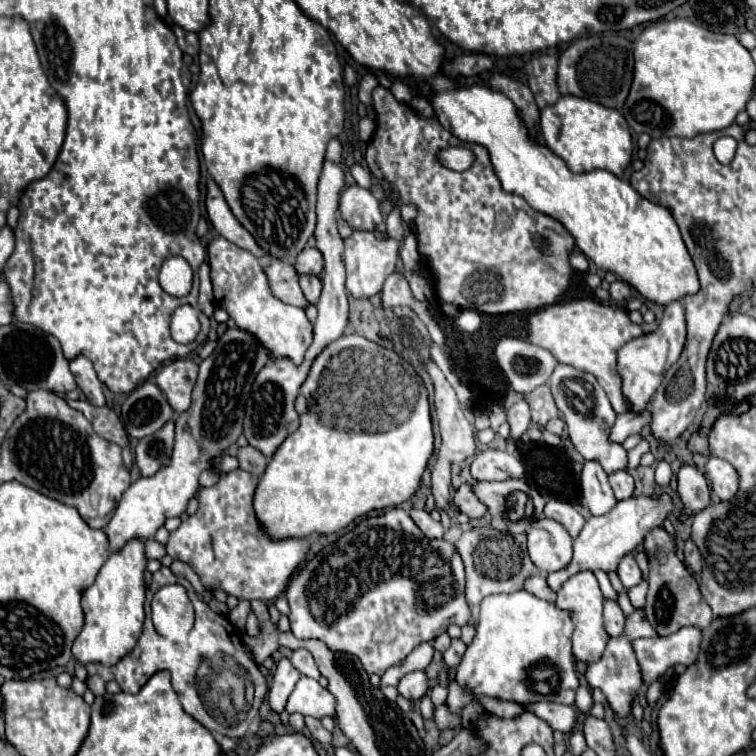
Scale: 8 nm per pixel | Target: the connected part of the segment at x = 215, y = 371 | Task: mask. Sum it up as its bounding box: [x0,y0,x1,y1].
[104,329,270,553]

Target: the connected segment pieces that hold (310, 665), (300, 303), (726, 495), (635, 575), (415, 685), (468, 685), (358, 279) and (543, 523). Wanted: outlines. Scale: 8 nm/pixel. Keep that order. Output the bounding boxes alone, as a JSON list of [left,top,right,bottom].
[[290,649,320,679],[264,259,306,307],[704,457,738,501],[618,555,642,591],[398,671,428,701],[454,591,578,705],[344,231,400,297],[526,517,572,573]]

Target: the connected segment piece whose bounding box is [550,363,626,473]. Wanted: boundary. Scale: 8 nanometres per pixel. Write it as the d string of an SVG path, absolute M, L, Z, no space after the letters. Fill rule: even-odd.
M556 365L556 371L550 377L550 389L554 395L554 401L562 413L564 423L568 425L568 435L578 453L586 459L596 459L604 467L606 473L614 473L626 467L626 451L622 445L608 441L608 429L612 427L616 413L604 393L604 389L598 385L598 381L572 365Z

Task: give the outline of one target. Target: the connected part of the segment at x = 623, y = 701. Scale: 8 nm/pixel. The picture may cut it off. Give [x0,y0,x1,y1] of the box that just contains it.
[586,609,656,715]

